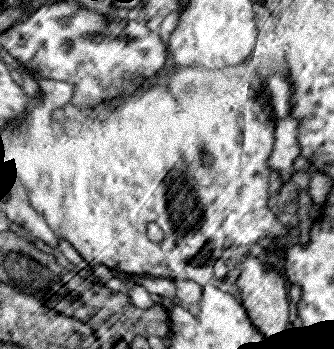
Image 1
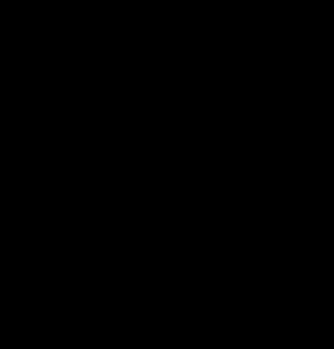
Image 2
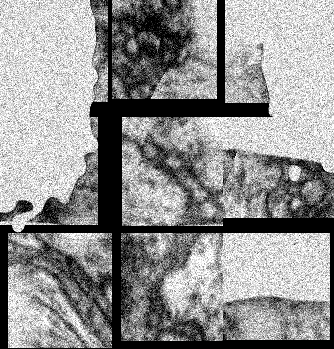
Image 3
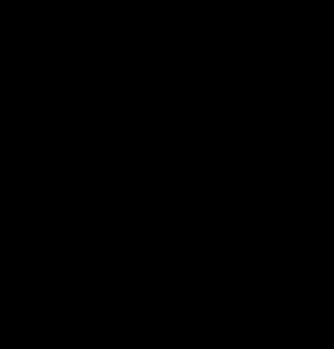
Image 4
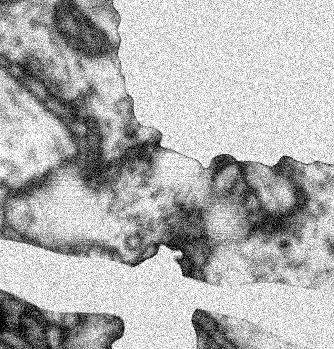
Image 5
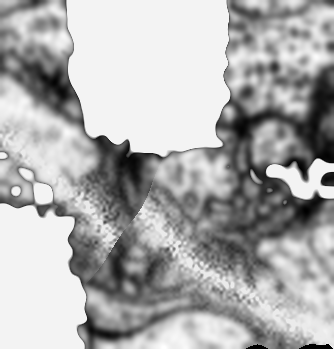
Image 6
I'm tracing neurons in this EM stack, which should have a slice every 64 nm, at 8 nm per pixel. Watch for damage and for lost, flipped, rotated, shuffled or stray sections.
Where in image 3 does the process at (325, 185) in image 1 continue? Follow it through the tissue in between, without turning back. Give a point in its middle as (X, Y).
(314, 189)

